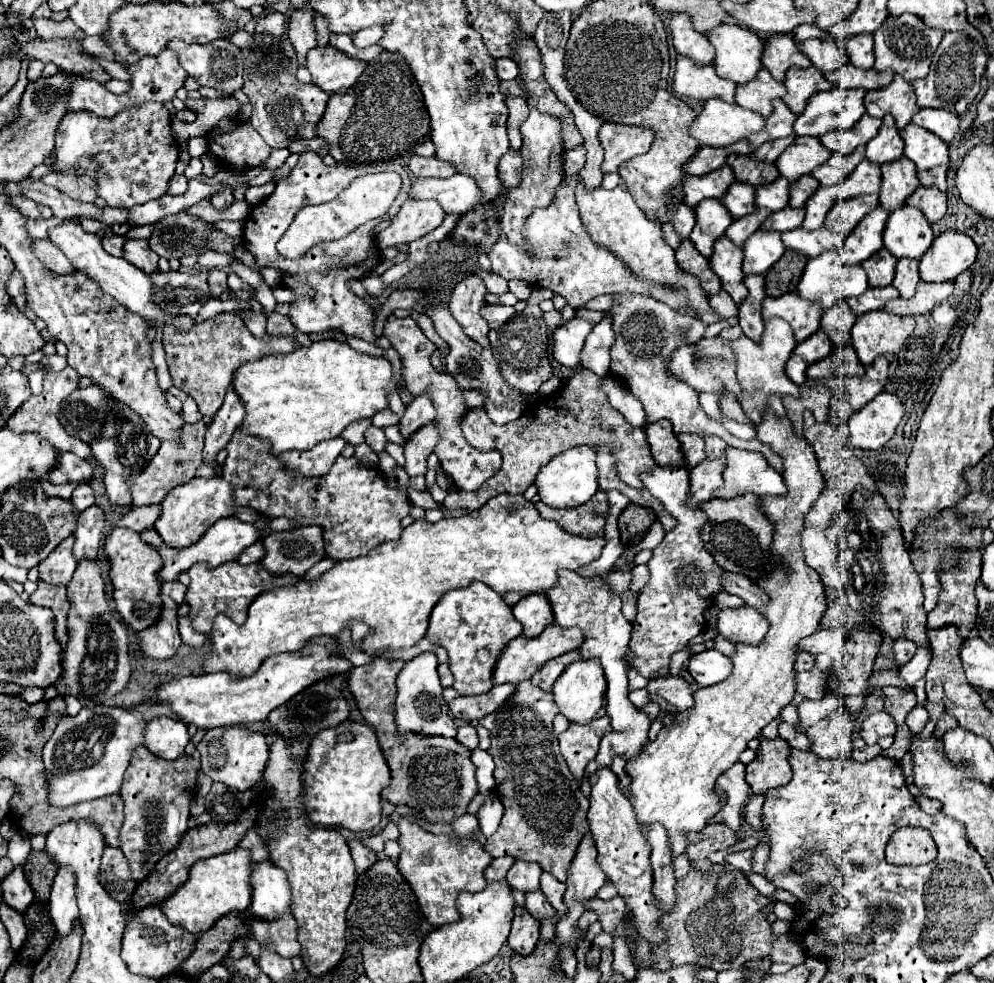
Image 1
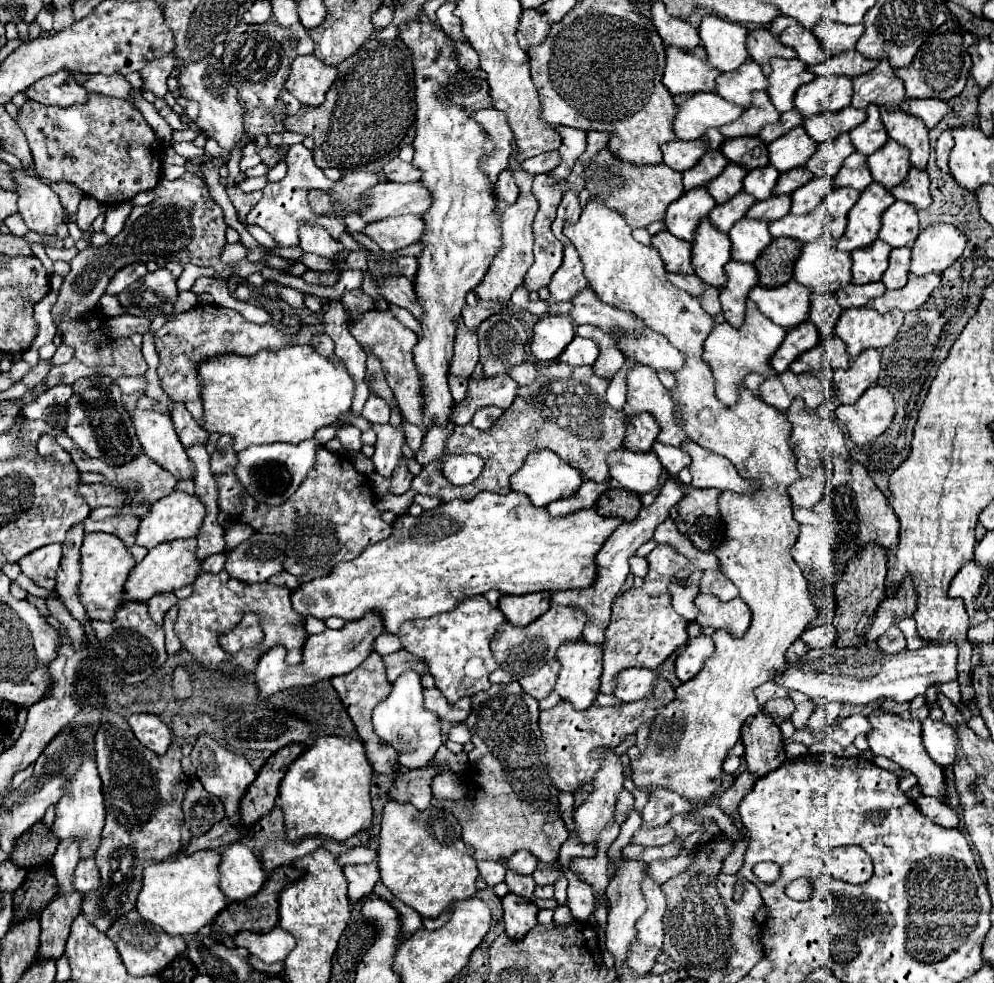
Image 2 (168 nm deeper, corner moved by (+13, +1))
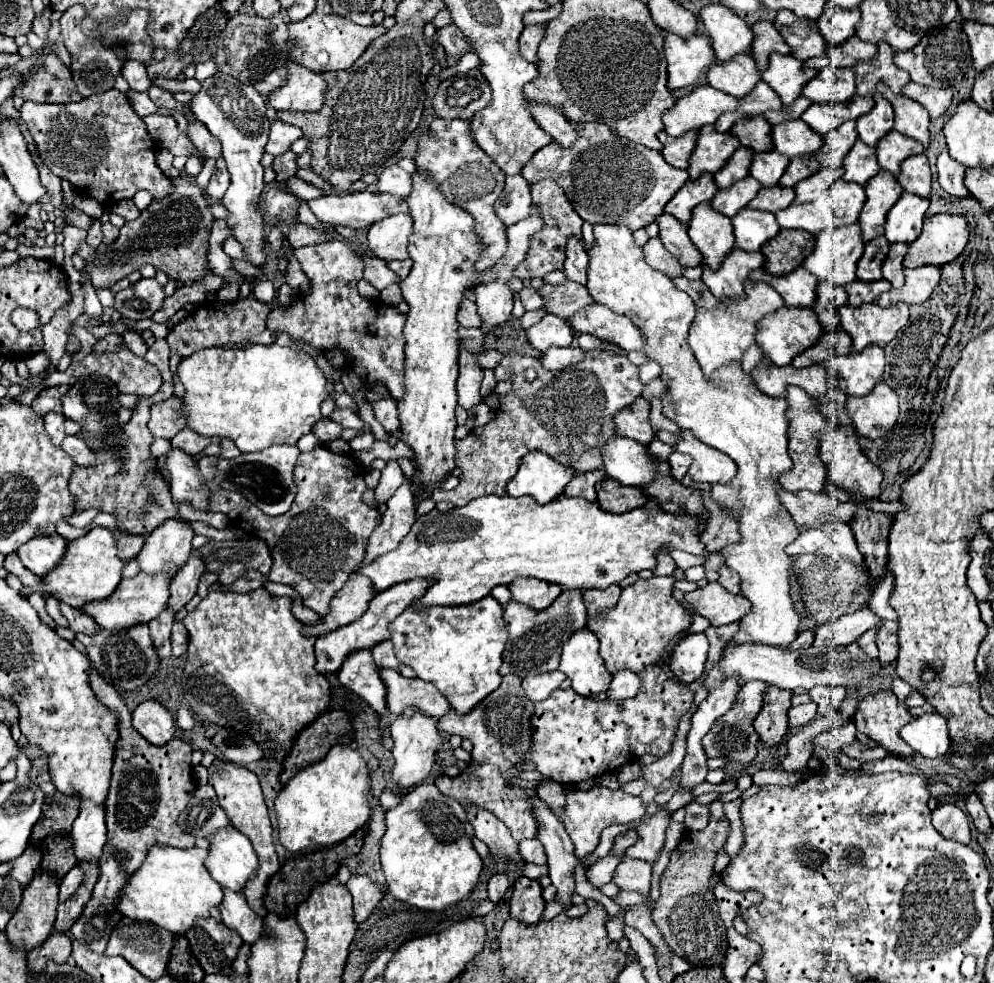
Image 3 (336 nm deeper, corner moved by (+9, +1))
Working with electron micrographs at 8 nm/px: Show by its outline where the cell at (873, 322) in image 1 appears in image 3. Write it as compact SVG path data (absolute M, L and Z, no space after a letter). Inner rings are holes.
M877 303L869 305L843 305L839 309L841 329L851 335L853 349L863 351L869 343L877 343L885 347L895 339L897 331L907 325L909 307L905 303L893 307L879 307Z

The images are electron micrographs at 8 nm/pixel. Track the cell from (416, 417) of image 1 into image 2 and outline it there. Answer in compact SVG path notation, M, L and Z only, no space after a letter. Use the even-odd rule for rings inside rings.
M371 425L371 427L377 433L375 455L373 455L375 471L381 477L389 479L401 457L401 445L405 443L405 433L403 429L393 429L391 425Z

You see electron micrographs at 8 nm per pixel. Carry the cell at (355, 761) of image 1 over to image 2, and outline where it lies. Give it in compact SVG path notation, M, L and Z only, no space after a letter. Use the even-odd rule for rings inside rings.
M317 737L317 741L289 767L279 787L279 805L285 813L287 839L297 841L307 835L327 835L345 841L367 829L373 817L369 787L373 767L367 761L361 741L347 737Z

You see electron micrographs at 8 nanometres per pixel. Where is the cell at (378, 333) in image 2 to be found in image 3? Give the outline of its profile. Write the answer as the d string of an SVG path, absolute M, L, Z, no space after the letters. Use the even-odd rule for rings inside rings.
M343 241L323 245L307 245L295 249L293 255L301 263L303 273L311 281L311 291L301 295L287 309L273 309L267 319L267 329L285 331L299 343L309 343L319 351L339 345L349 357L351 369L367 383L383 383L393 399L405 397L405 315L397 307L387 307L381 301L363 299L357 293L357 281L363 277L363 259Z

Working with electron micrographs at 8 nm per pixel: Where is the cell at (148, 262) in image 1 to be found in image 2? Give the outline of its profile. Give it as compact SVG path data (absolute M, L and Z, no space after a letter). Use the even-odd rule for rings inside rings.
M141 263L123 267L123 269L117 271L117 275L111 279L111 283L109 283L109 287L107 287L107 293L109 293L109 295L121 293L125 287L129 287L129 285L135 283L137 279L141 279L145 273L147 273L147 267L141 265Z

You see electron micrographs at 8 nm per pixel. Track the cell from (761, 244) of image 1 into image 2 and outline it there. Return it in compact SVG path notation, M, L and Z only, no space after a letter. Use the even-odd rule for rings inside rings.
M739 219L729 231L731 257L735 261L753 263L761 251L771 243L769 221L765 219Z

